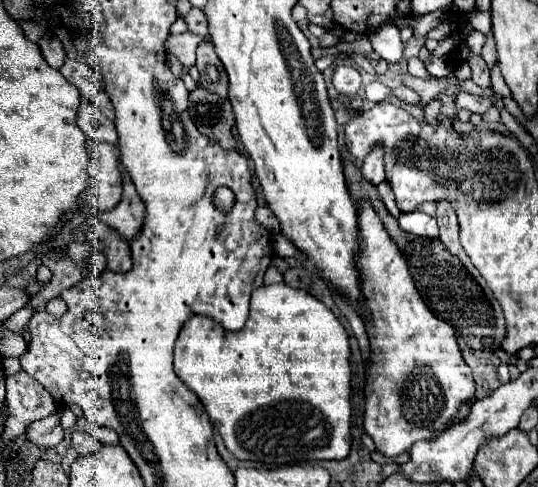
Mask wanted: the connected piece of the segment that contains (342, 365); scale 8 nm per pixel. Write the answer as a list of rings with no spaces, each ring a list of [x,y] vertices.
[[[271,284],[271,286],[259,286],[251,294],[251,312],[245,322],[245,326],[237,332],[227,332],[219,322],[215,322],[209,316],[195,314],[191,316],[183,330],[179,332],[177,344],[175,344],[175,374],[183,378],[183,384],[197,394],[201,400],[205,412],[209,414],[211,424],[219,430],[223,436],[223,442],[227,450],[239,458],[239,460],[251,460],[251,462],[263,462],[271,466],[283,466],[283,464],[299,464],[301,460],[343,460],[347,458],[351,450],[351,348],[349,348],[349,336],[341,322],[335,318],[335,314],[315,296],[301,288],[291,288],[287,284]]]

